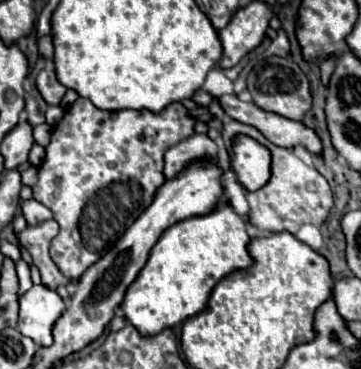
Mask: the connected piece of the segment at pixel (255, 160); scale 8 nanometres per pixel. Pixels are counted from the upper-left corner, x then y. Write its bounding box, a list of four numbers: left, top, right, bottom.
[229,135,271,191]

